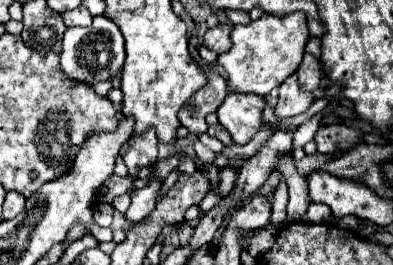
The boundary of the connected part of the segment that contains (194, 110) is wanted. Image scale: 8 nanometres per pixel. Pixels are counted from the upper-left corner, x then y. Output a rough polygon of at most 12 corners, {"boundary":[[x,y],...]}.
{"boundary":[[210,66],[208,82],[178,112],[182,126],[206,132],[206,114],[228,94],[226,80]]}

